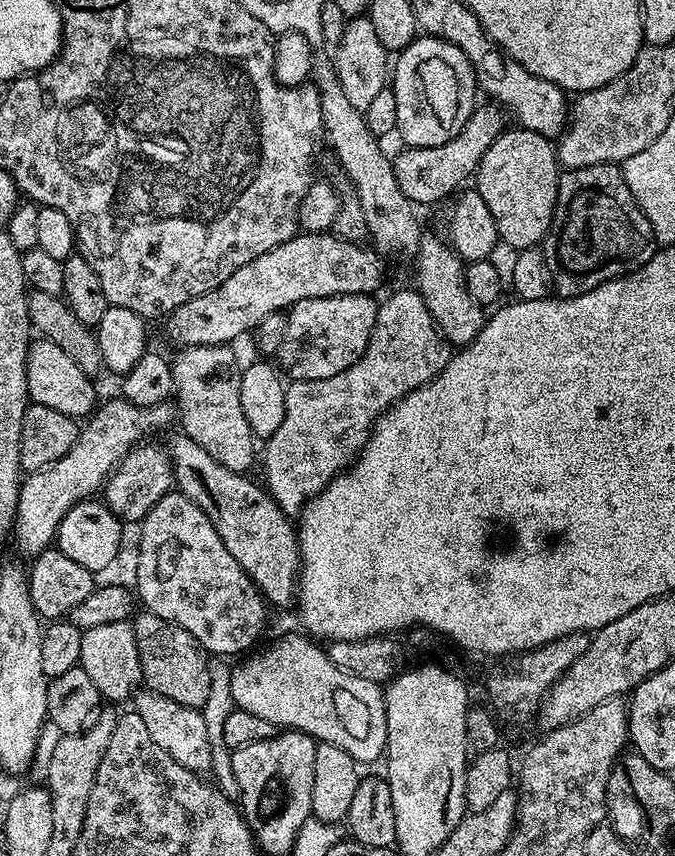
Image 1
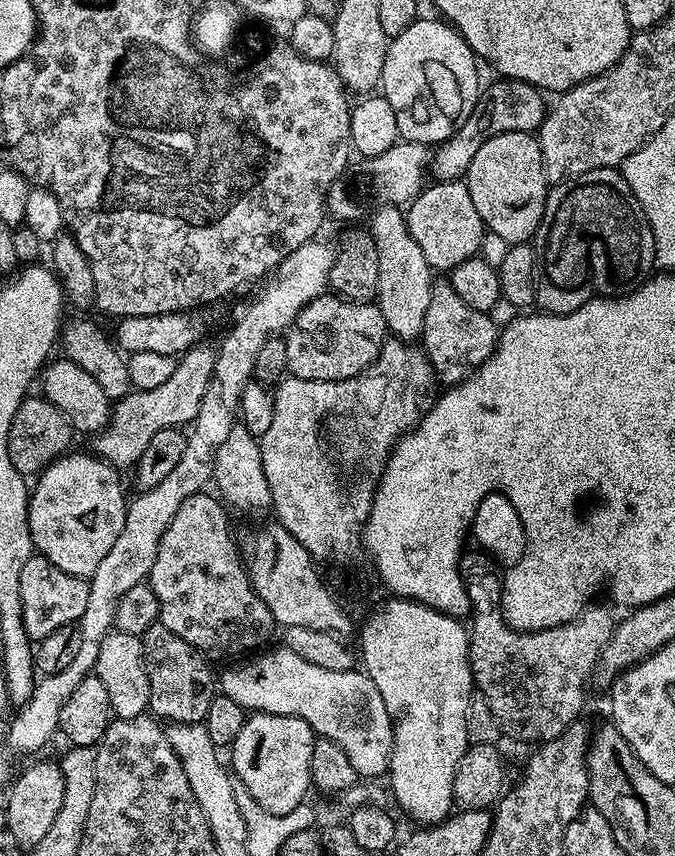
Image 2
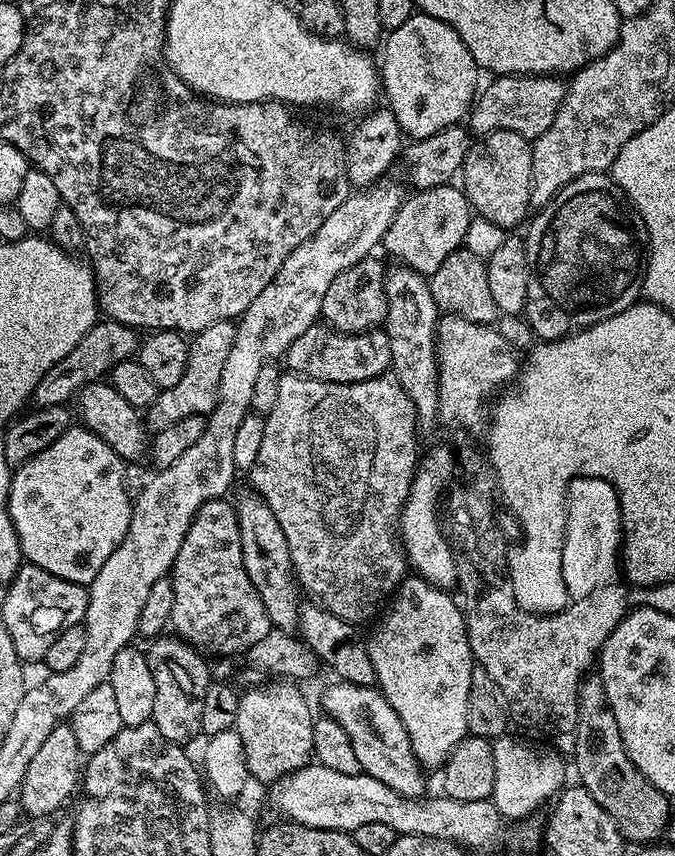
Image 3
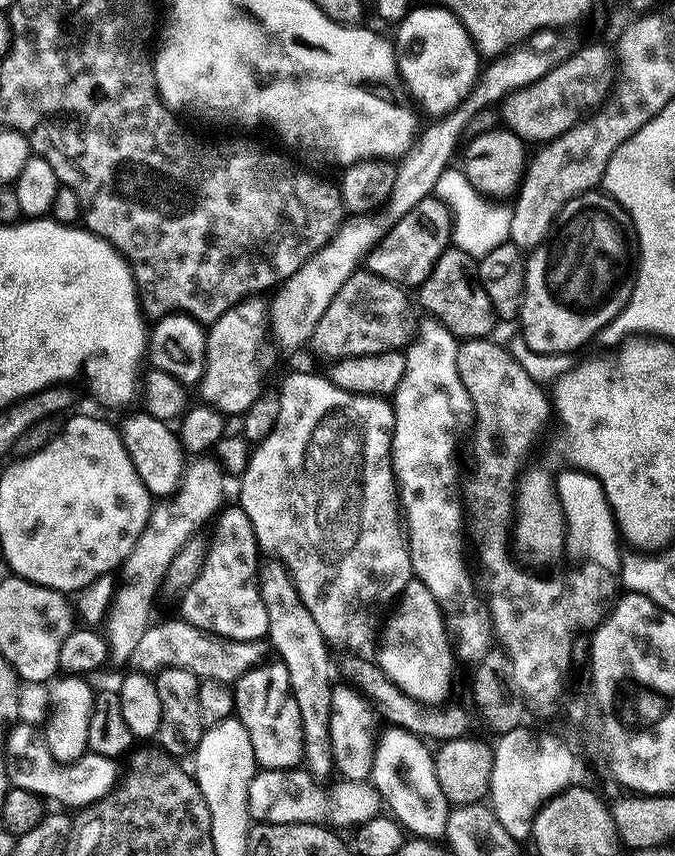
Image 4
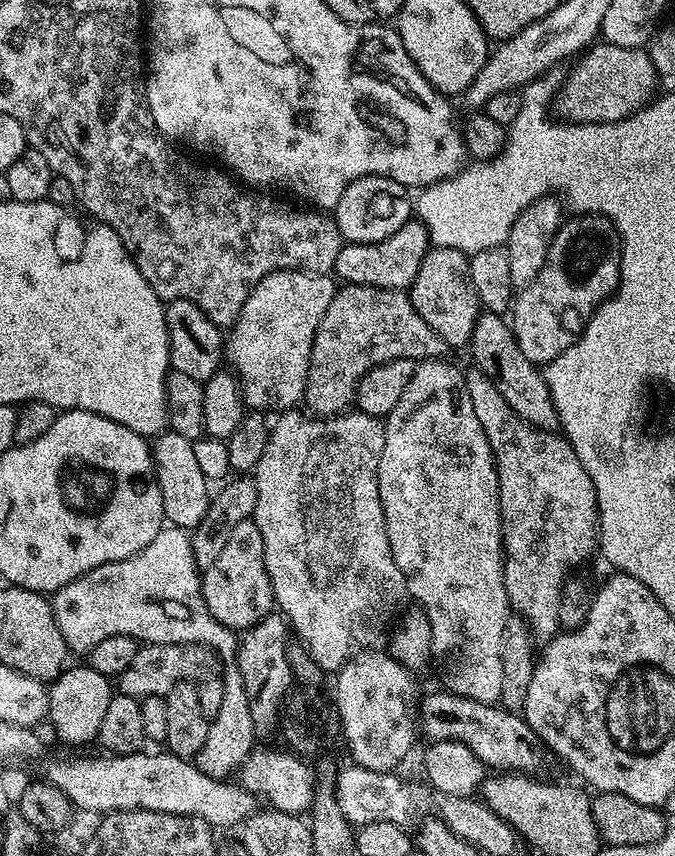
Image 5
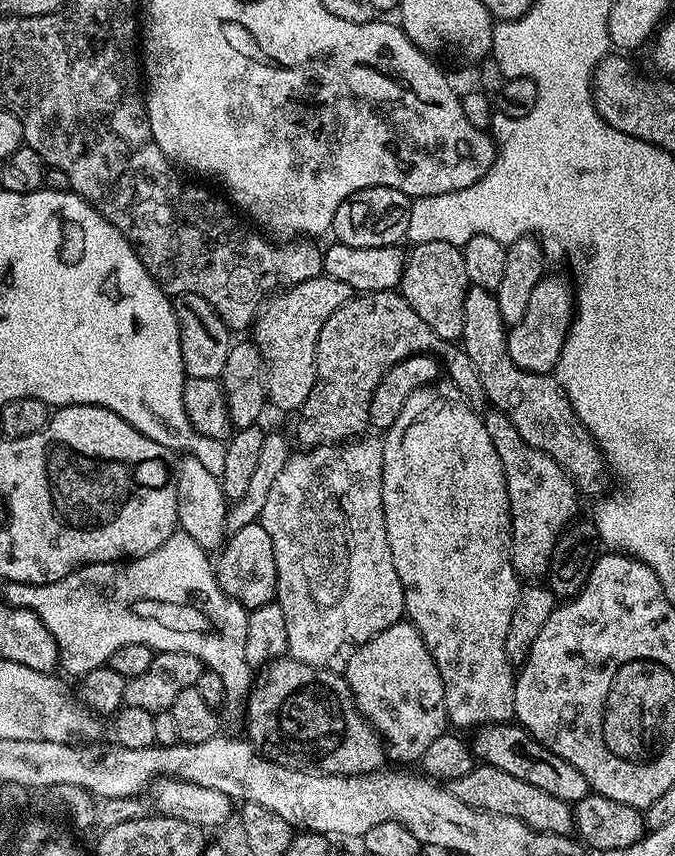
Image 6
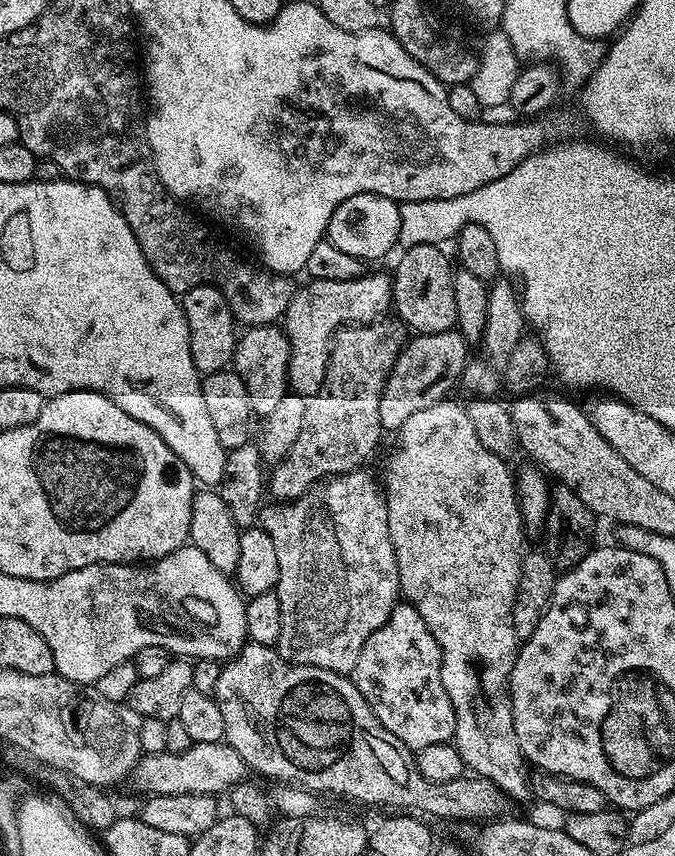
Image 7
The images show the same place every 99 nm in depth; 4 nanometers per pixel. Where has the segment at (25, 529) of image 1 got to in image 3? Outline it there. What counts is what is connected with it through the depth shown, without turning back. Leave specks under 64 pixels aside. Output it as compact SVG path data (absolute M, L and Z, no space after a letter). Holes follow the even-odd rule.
M231 320L214 322L214 326L206 326L206 330L191 337L186 374L182 374L176 385L157 391L156 401L146 410L146 424L149 429L159 430L174 426L182 422L182 418L191 416L207 417L209 412L216 409L220 397L222 366L226 366L226 358L230 355L235 338L236 324Z

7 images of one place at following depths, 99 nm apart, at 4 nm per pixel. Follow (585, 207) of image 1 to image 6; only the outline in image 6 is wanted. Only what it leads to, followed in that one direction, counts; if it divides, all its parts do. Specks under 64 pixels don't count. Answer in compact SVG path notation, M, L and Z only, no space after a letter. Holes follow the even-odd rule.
M551 274L545 275L538 286L534 286L534 294L530 294L530 303L526 305L522 322L508 328L510 358L522 370L555 373L568 325L572 323L574 315L574 292L571 287L568 289L569 281L565 280L559 280Z

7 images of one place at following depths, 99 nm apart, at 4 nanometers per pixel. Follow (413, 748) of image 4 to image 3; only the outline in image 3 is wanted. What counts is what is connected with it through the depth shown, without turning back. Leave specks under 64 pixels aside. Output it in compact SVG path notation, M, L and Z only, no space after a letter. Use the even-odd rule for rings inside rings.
M339 681L333 683L322 698L323 711L338 722L350 738L361 771L390 786L396 793L412 799L425 795L423 769L413 754L409 734L379 689Z

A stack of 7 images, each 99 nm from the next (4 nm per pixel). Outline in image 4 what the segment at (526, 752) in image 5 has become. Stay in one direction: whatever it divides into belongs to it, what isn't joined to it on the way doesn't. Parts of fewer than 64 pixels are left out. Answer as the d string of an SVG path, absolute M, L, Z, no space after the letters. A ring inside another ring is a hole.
M344 654L341 656L344 657L338 660L339 675L353 686L363 685L367 695L378 707L379 713L382 716L384 714L385 718L388 719L386 721L391 725L396 725L399 728L409 731L410 734L423 737L424 740L428 742L433 742L432 740L436 740L435 742L453 740L459 736L469 735L469 733L473 731L473 713L471 711L468 713L466 709L459 708L458 705L452 704L453 702L445 703L443 706L429 706L426 703L420 703L406 695L402 689L396 686L394 682L386 676L375 659L368 658L368 660L359 660L359 658L356 657L359 655L356 654Z

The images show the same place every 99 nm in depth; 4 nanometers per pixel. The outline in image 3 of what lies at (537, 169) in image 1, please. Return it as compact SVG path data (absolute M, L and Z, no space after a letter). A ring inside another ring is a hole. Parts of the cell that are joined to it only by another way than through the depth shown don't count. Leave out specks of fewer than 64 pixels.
M501 128L488 136L479 137L473 143L472 149L466 154L462 169L462 187L468 195L468 203L472 205L473 213L479 219L489 220L494 226L505 230L516 230L520 223L523 225L529 219L532 203L532 145L522 134L514 134Z

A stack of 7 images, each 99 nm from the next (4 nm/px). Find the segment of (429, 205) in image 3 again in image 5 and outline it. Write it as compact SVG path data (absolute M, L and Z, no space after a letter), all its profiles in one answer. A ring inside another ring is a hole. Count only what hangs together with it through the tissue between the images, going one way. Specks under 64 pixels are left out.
M413 218L407 220L400 230L394 230L390 238L382 238L382 242L345 243L336 259L334 272L344 284L408 290L411 289L414 278L418 278L418 266L422 266L422 258L426 258L429 247L430 241L426 226Z

